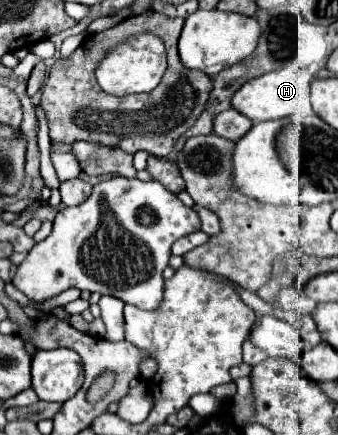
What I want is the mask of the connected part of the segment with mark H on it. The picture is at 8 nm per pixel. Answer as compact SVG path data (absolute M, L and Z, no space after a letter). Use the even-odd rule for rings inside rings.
M280 68L280 70L274 70L270 74L248 80L244 86L240 86L236 90L236 94L232 96L232 106L240 114L250 118L252 122L286 118L286 116L292 116L298 110L308 108L308 104L310 104L310 100L308 100L310 82L312 82L312 76L306 76L306 72L298 72L298 70L292 70L292 68Z

